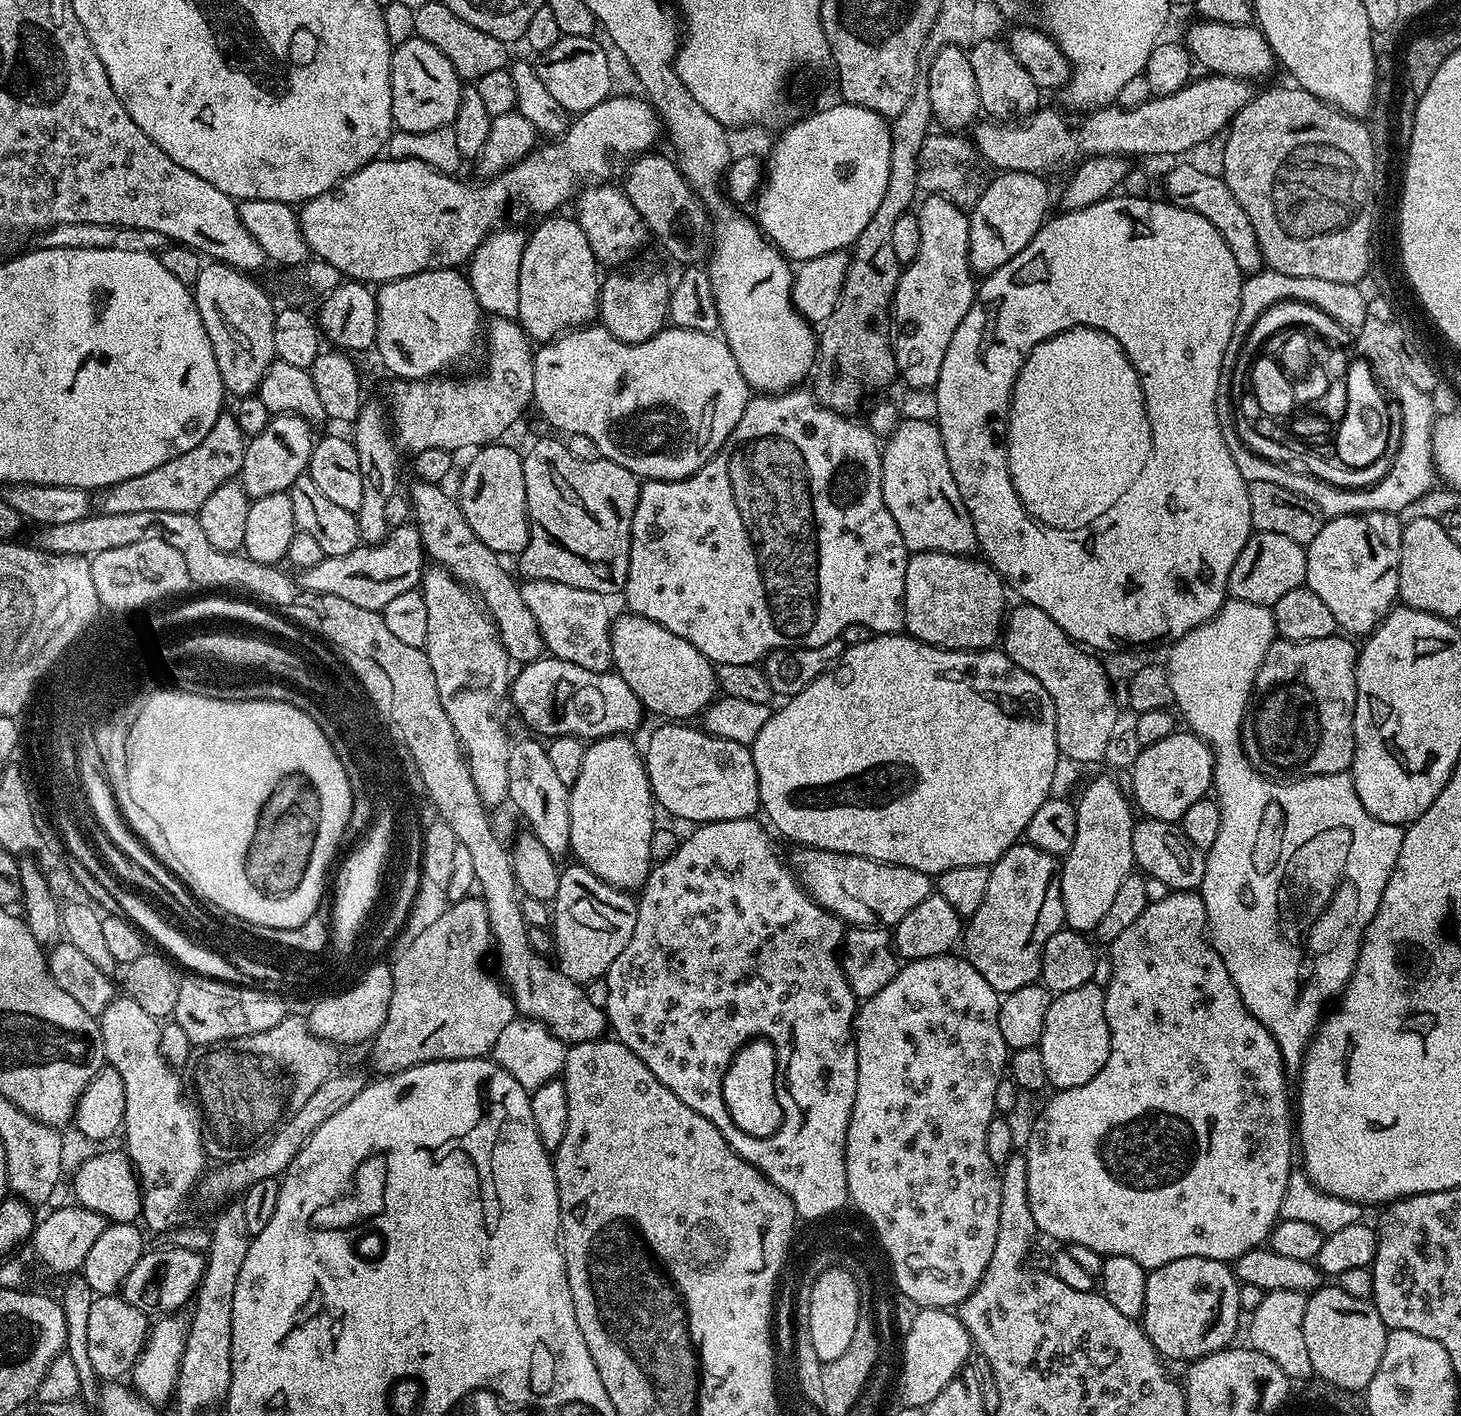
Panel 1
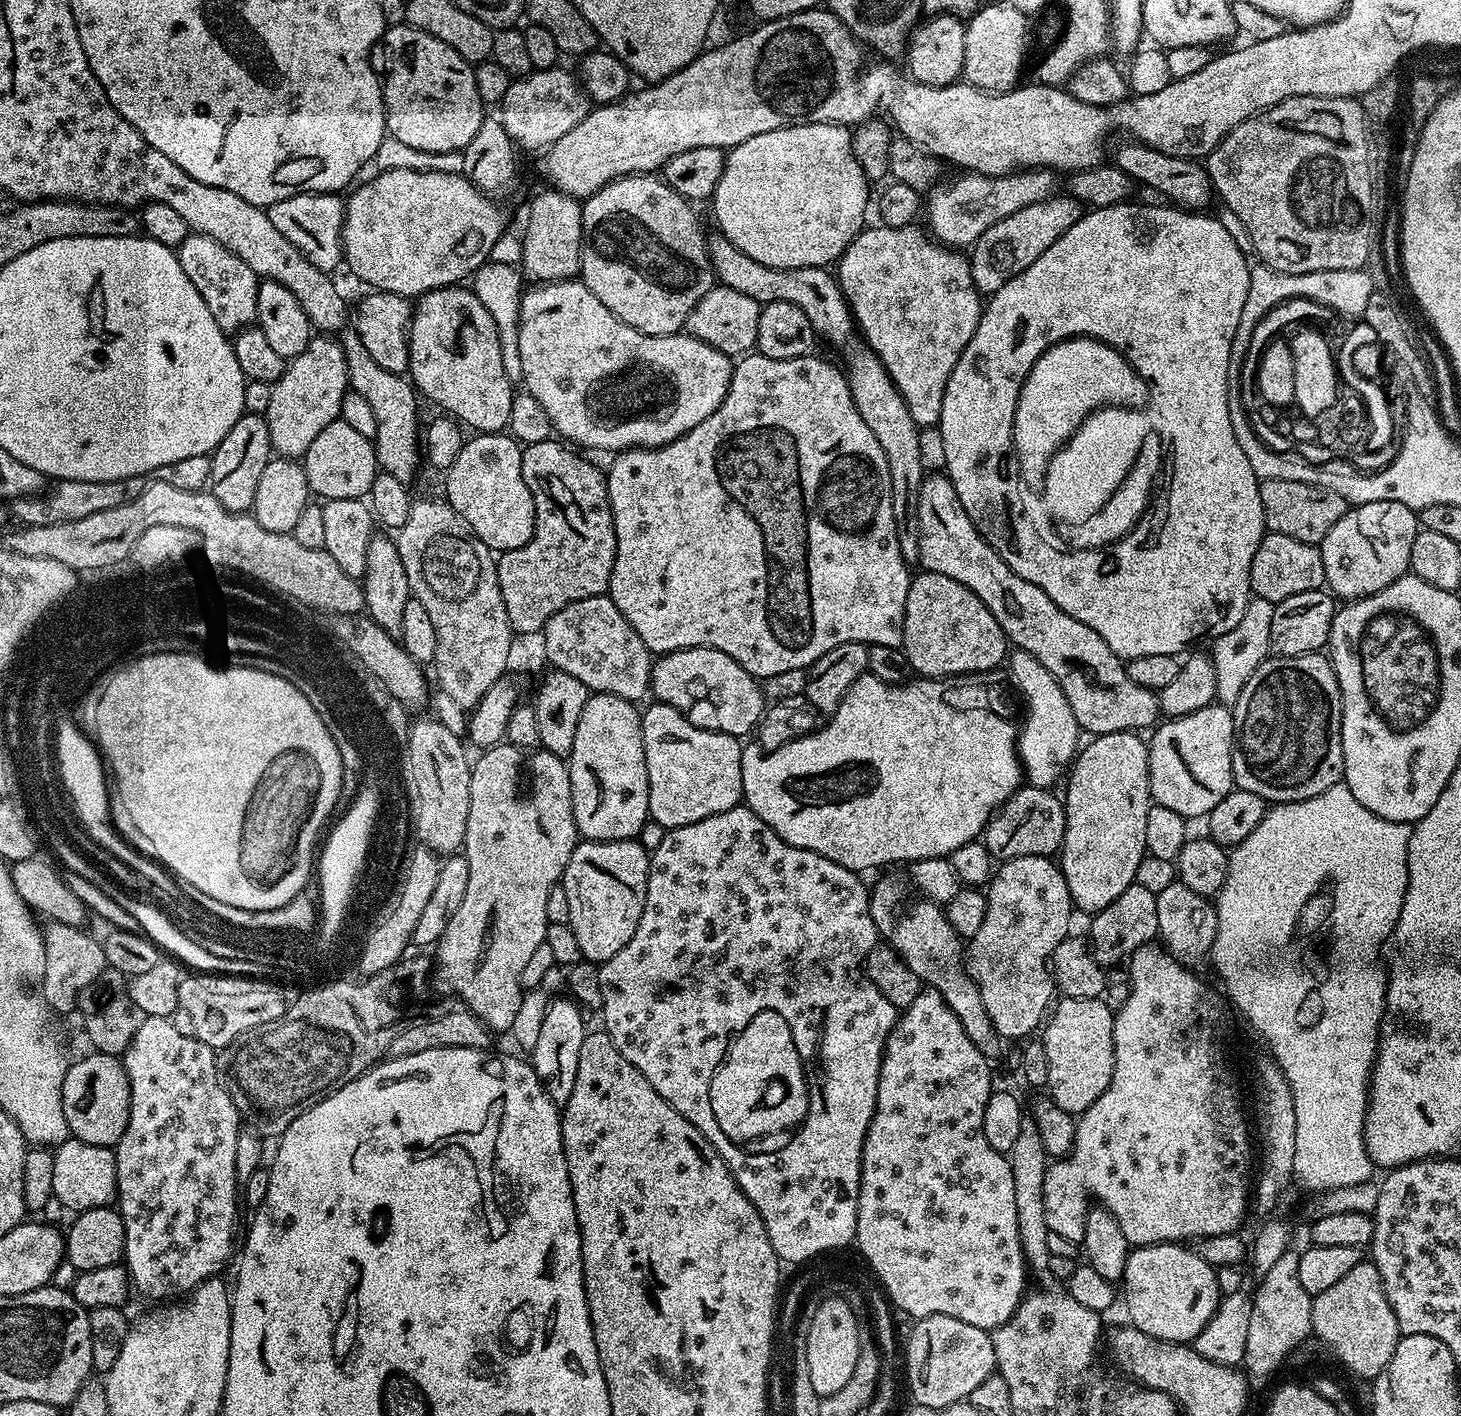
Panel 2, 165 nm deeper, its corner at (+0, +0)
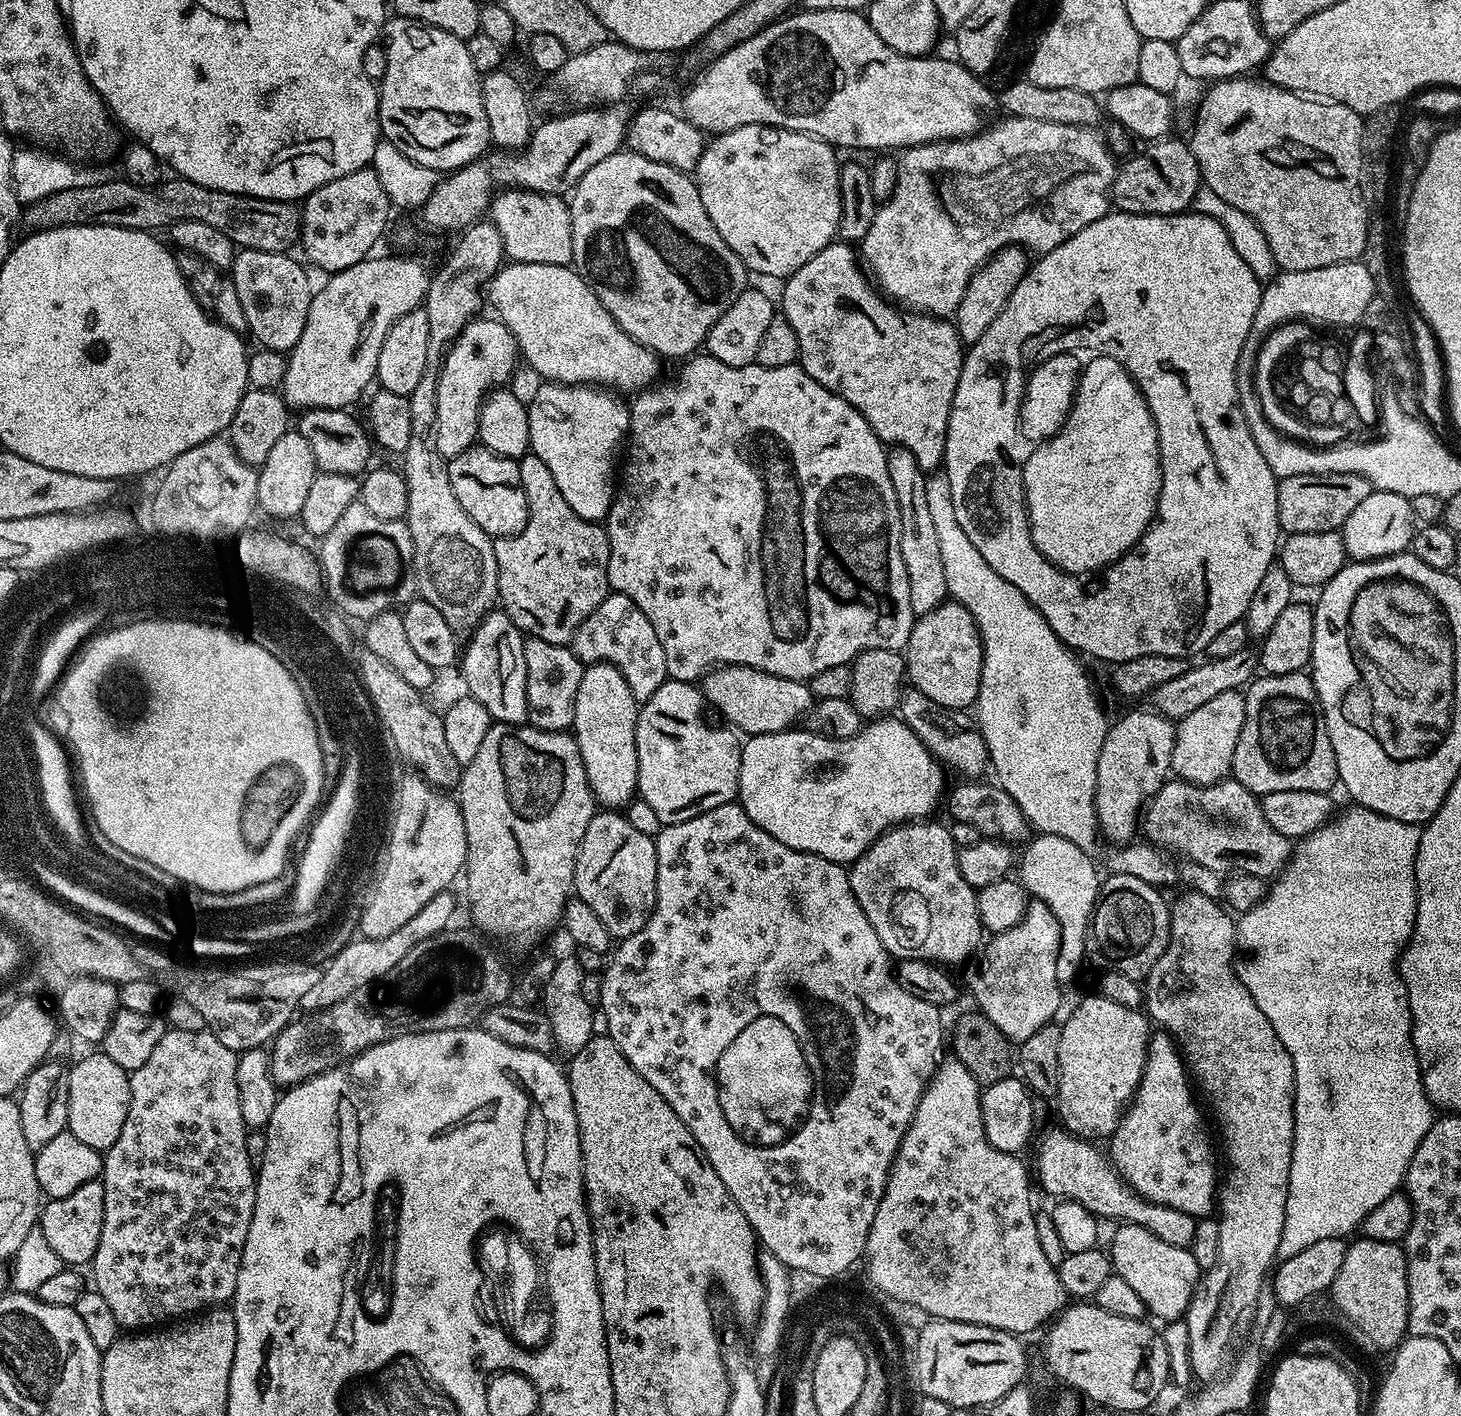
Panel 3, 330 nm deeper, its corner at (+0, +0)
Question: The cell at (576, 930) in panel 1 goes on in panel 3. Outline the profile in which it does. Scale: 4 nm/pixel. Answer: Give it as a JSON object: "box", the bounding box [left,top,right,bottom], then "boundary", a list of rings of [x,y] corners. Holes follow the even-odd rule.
{"box":[575,810,658,938],"boundary":[[[600,810],[590,826],[576,855],[575,895],[604,923],[614,938],[638,934],[652,913],[656,901],[658,862],[656,841],[630,826],[627,815],[616,810]]]}

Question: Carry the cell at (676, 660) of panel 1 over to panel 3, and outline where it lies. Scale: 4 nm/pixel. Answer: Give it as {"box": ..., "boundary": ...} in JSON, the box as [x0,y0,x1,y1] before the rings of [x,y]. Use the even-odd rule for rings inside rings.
{"box":[702,664,814,736],"boundary":[[[737,664],[713,668],[702,681],[702,691],[705,701],[711,707],[713,704],[733,729],[744,731],[748,736],[789,731],[795,720],[803,721],[807,717],[814,703],[812,689],[805,681],[782,678]]]}

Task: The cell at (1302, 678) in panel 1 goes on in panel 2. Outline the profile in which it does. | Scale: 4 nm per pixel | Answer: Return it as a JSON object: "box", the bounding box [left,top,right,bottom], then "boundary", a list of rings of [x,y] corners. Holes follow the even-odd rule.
{"box":[1232,651,1344,805],"boundary":[[[1323,651],[1297,656],[1269,655],[1250,674],[1232,708],[1236,736],[1232,739],[1232,778],[1235,787],[1258,794],[1273,805],[1314,798],[1344,779],[1340,687],[1331,659]]]}

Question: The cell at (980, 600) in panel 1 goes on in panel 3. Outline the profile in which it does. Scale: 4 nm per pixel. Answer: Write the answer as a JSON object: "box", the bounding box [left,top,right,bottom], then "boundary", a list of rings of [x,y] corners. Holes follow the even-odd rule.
{"box":[904,601,984,711],"boundary":[[[944,601],[933,611],[915,619],[904,657],[909,685],[940,706],[961,711],[975,703],[980,692],[984,647],[973,615],[960,603]]]}

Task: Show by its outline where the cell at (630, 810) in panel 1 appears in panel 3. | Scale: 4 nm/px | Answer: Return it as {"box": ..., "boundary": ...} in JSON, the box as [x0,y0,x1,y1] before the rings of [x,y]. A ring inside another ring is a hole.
{"box":[571,664,638,810],"boundary":[[[613,664],[587,665],[582,674],[582,686],[578,686],[578,698],[574,698],[574,722],[571,731],[582,754],[582,766],[586,766],[586,778],[590,782],[593,796],[605,809],[620,810],[637,795],[638,750],[636,749],[636,714],[638,701],[630,694],[626,678]]]}

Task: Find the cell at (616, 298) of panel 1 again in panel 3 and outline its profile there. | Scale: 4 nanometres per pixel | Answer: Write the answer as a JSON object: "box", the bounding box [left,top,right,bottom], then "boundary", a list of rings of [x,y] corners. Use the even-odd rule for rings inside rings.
{"box":[568,150,749,358],"boundary":[[[621,150],[610,154],[610,158],[602,158],[598,166],[582,174],[575,188],[571,189],[568,209],[572,219],[572,237],[574,238],[572,264],[576,271],[591,286],[594,294],[598,294],[598,302],[602,302],[602,306],[610,310],[610,318],[614,318],[614,322],[618,322],[618,326],[622,326],[622,330],[630,334],[630,338],[634,338],[634,342],[646,346],[661,358],[667,358],[667,356],[691,357],[710,334],[710,326],[714,326],[714,322],[718,322],[718,318],[726,314],[734,298],[738,298],[738,294],[742,294],[744,289],[749,287],[748,268],[742,262],[742,258],[738,258],[738,254],[734,254],[734,250],[730,250],[730,246],[722,242],[722,234],[714,230],[714,222],[710,222],[706,214],[706,206],[702,206],[702,198],[696,189],[695,179],[689,173],[674,170],[674,166],[666,166],[662,162],[650,162],[650,158],[642,158],[642,154],[631,150]]]}

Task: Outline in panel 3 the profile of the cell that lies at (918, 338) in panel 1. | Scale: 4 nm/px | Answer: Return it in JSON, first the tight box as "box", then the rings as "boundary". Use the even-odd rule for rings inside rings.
{"box":[778,242,966,474],"boundary":[[[833,242],[822,250],[818,250],[818,254],[814,254],[814,258],[810,258],[810,262],[806,262],[806,266],[802,266],[793,276],[789,276],[783,281],[784,293],[781,294],[780,300],[778,296],[779,311],[782,313],[783,320],[790,322],[790,326],[794,326],[794,334],[798,334],[798,350],[800,351],[798,363],[806,370],[806,374],[810,374],[810,378],[814,378],[814,382],[826,386],[826,390],[838,394],[838,398],[850,402],[850,406],[854,406],[858,410],[858,414],[862,414],[862,418],[866,418],[866,422],[884,445],[910,450],[910,454],[914,454],[914,462],[918,462],[918,466],[926,474],[931,474],[937,471],[944,462],[944,447],[946,446],[952,399],[954,390],[958,390],[958,378],[962,374],[966,345],[956,333],[956,325],[951,319],[915,310],[905,310],[881,295],[875,283],[866,275],[865,269],[858,263],[857,249],[855,252],[852,248],[855,247],[848,242]]]}

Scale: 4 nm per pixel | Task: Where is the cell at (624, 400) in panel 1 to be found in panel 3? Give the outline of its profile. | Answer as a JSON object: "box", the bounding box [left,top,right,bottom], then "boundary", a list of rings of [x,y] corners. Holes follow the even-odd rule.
{"box":[486,263,661,394],"boundary":[[[505,263],[487,284],[486,300],[510,334],[514,334],[523,363],[545,381],[599,386],[631,394],[657,383],[661,357],[634,342],[610,318],[610,310],[598,302],[598,294],[594,294],[575,267]]]}

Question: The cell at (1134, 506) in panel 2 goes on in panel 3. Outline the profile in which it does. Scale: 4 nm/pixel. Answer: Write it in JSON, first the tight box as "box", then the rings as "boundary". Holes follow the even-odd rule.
{"box":[1022,354,1160,574],"boundary":[[[1096,354],[1091,359],[1089,364],[1087,361],[1083,365],[1080,379],[1076,382],[1076,397],[1072,399],[1072,408],[1068,412],[1071,423],[1067,431],[1059,440],[1041,448],[1035,456],[1025,455],[1022,460],[1024,502],[1028,505],[1028,525],[1036,549],[1063,572],[1073,574],[1103,570],[1131,550],[1152,523],[1160,500],[1160,443],[1146,398],[1130,373],[1114,358]],[[1068,460],[1075,466],[1070,478],[1058,473]],[[1092,486],[1096,490],[1096,498],[1104,496],[1104,504],[1108,508],[1112,502],[1110,498],[1114,498],[1116,508],[1112,510],[1116,510],[1116,514],[1106,514],[1118,516],[1112,518],[1112,524],[1110,520],[1108,524],[1100,524],[1098,518],[1092,520]]]}

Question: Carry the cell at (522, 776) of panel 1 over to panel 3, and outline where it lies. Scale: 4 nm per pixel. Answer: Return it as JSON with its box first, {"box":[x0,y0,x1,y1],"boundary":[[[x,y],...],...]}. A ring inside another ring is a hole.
{"box":[458,610,527,724],"boundary":[[[493,610],[486,613],[483,622],[472,629],[467,637],[468,645],[465,648],[463,645],[458,669],[464,675],[467,695],[482,702],[495,723],[523,724],[527,721],[525,639],[525,633],[510,622],[503,610]]]}

